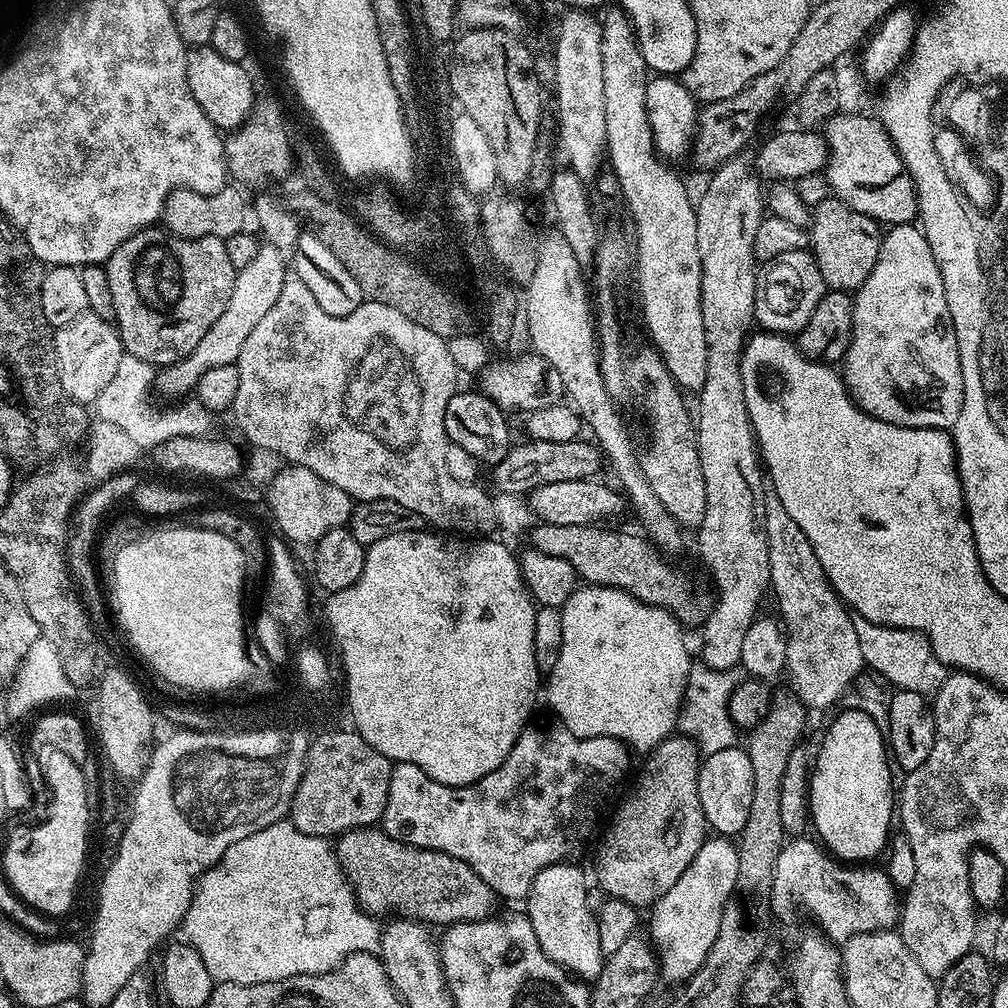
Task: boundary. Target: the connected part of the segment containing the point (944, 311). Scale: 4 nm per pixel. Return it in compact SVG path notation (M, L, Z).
M915 223L897 224L883 233L880 241L878 262L874 262L874 270L870 270L870 278L857 288L852 302L852 337L842 361L844 385L848 387L848 395L866 414L878 418L882 422L890 422L907 428L942 428L951 430L954 422L958 422L958 410L962 410L962 362L958 362L958 328L950 322L950 310L946 306L946 294L942 286L942 274L938 270L938 262L934 262L934 254L930 250L930 242L926 242L923 231Z

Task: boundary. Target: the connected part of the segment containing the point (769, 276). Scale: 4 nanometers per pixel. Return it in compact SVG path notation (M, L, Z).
M790 250L767 261L756 278L756 297L753 310L755 323L765 332L798 334L810 322L814 306L822 302L826 285L811 251Z

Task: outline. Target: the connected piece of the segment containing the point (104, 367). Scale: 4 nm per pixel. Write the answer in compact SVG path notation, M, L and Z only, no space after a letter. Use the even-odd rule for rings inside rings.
M85 314L78 322L56 333L56 369L60 372L62 390L70 399L85 406L95 405L102 390L106 390L118 371L118 362L125 356L120 333L109 321Z

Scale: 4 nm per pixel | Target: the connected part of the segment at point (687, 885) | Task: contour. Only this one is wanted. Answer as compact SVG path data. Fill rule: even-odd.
M719 834L705 839L703 846L694 854L694 862L686 866L686 874L666 890L661 900L651 905L652 922L650 924L651 943L658 957L658 972L675 986L683 985L706 962L706 954L710 954L710 946L714 946L714 938L718 938L718 926L722 923L722 910L732 896L734 882L738 878L738 847L731 839Z

